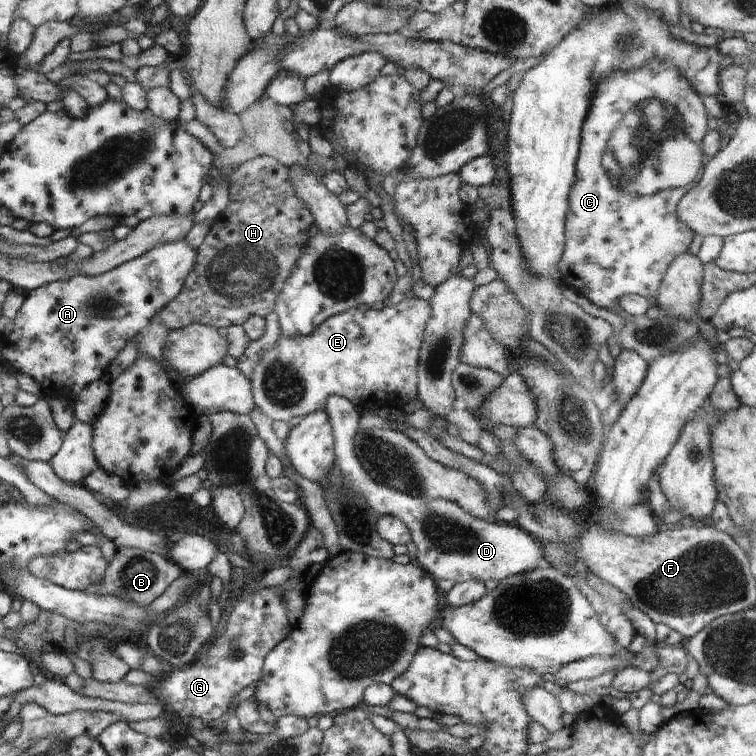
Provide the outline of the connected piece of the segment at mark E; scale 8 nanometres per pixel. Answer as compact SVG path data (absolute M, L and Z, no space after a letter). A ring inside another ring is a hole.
M404 298L381 310L360 310L356 307L327 318L308 336L280 335L276 344L264 353L251 374L253 401L274 421L287 422L291 418L324 411L330 395L347 398L353 405L376 408L378 405L403 408L417 398L417 366L419 350L424 340L425 326L431 317L429 301Z

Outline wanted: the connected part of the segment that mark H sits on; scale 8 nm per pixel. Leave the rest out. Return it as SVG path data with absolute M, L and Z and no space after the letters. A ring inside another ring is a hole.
M263 155L236 167L229 174L226 210L213 222L201 246L195 250L194 268L186 277L182 290L161 308L154 320L173 331L192 323L225 330L230 325L243 325L252 315L265 318L274 310L276 297L303 255L303 246L310 238L308 229L314 222L307 204L296 194L289 177L289 167L282 165L278 159Z

